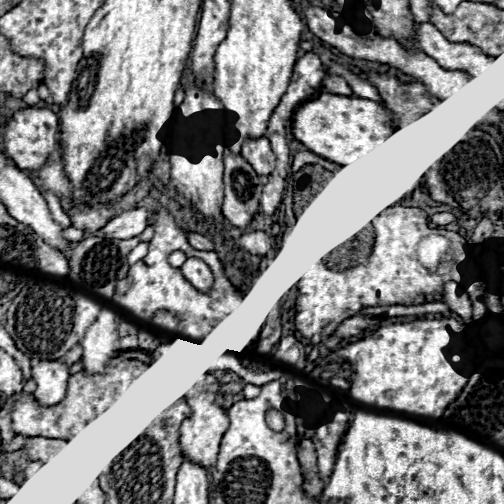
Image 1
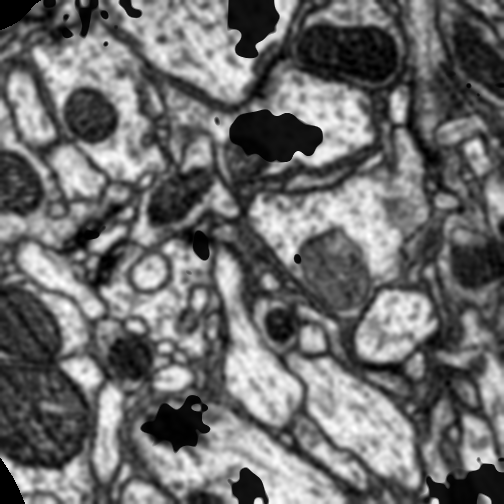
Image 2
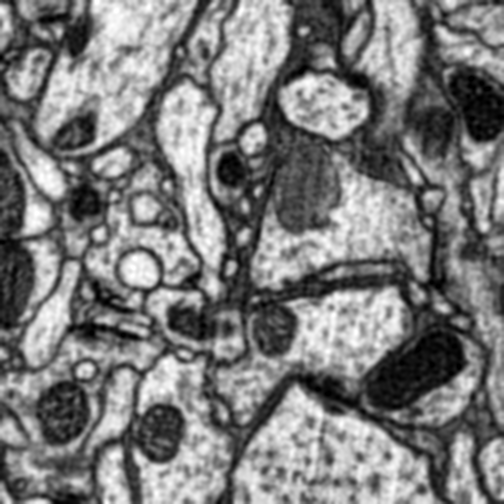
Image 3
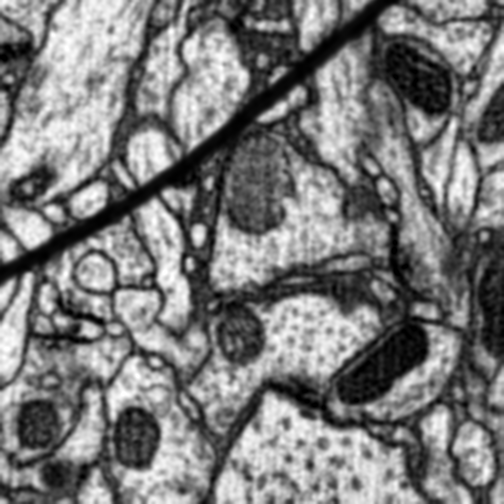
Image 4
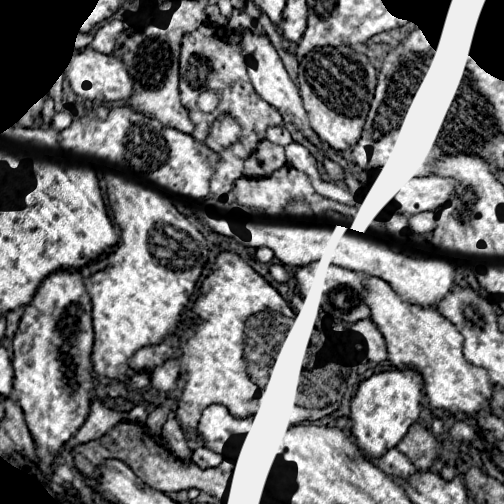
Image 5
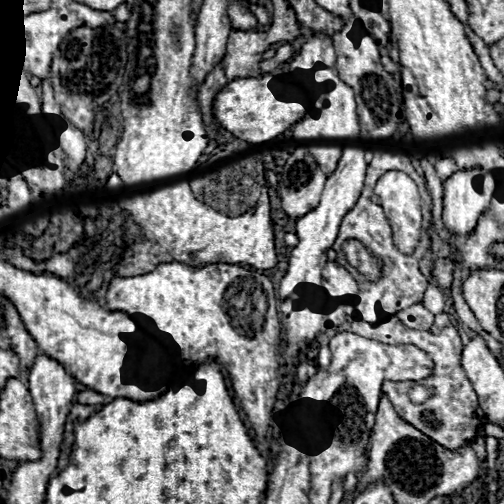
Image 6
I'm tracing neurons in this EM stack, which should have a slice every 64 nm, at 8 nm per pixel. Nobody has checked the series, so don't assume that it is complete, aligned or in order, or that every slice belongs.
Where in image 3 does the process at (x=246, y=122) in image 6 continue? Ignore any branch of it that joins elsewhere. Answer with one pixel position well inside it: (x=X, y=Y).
(x=318, y=103)

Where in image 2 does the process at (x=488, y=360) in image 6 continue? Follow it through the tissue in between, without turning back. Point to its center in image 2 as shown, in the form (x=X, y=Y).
(x=52, y=269)

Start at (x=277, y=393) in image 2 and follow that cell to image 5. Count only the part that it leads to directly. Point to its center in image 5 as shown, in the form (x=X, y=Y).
(x=426, y=282)

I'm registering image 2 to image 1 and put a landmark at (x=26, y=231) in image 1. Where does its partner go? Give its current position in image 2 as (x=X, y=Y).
(x=90, y=433)

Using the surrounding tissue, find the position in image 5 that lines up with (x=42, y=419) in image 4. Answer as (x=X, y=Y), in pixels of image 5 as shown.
(x=200, y=75)

